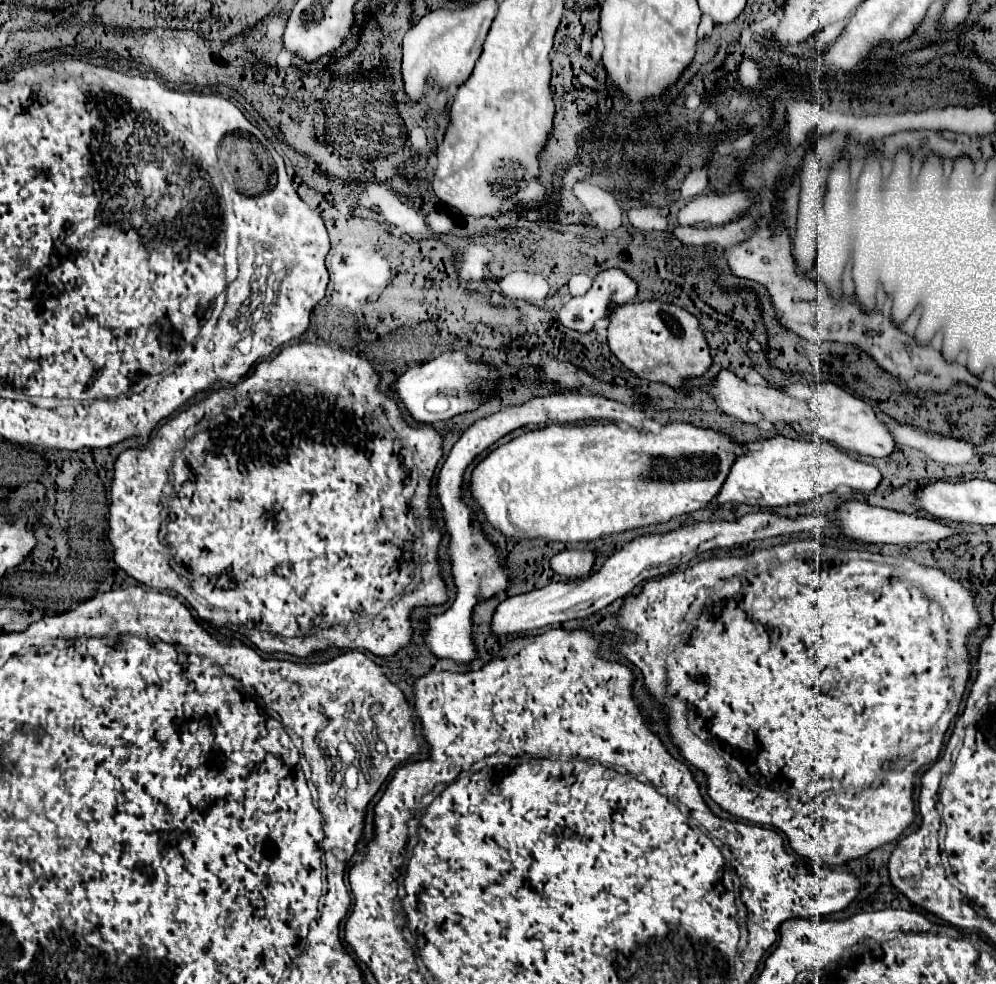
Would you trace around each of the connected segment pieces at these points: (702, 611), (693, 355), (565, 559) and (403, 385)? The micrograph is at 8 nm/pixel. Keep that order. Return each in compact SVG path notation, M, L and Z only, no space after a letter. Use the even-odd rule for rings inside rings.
M805 539L758 550L746 557L734 555L712 557L708 561L696 563L694 567L688 567L686 571L676 571L660 579L652 579L644 585L638 597L626 599L622 613L618 617L618 623L624 629L636 633L636 639L630 641L630 645L620 645L618 651L642 671L644 683L650 689L650 695L657 708L667 714L669 735L672 735L672 741L680 747L682 755L708 775L708 795L712 797L712 801L736 817L748 819L758 825L772 825L784 831L796 853L806 855L808 860L816 863L815 865L833 867L842 865L850 859L862 857L872 849L898 839L906 831L906 827L914 821L914 801L912 801L914 773L922 765L938 759L944 743L944 733L948 731L952 717L958 713L958 705L970 673L968 655L966 655L966 635L980 625L980 615L974 607L970 591L966 591L958 581L950 579L942 569L926 567L912 559L882 557L880 554L873 554L866 550L836 549L814 539ZM686 681L692 681L692 701L696 701L696 705L692 705L692 711L689 711L689 707L685 704L688 703Z
M642 301L642 303L624 303L624 305L610 305L612 313L608 315L608 345L610 351L638 377L650 379L650 381L662 381L678 389L684 379L694 379L706 373L706 369L712 363L710 349L706 345L704 333L698 325L698 319L690 315L688 311L672 305L672 303L660 303L660 301Z
M562 551L552 557L550 567L560 577L572 581L588 577L592 571L592 563L594 563L594 553L590 551Z
M452 351L452 353L436 357L434 361L424 363L422 367L414 367L414 369L406 371L388 389L404 403L404 407L408 409L408 413L414 421L434 423L434 421L444 421L458 413L476 409L480 405L480 401L488 395L488 391L482 395L482 393L478 393L478 389L492 387L498 377L500 375L496 369L488 369L482 363L470 361L464 353Z

